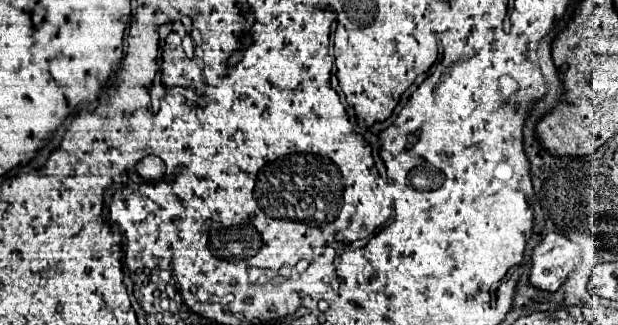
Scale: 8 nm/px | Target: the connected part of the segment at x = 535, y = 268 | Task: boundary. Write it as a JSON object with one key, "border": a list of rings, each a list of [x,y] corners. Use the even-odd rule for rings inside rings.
{"border":[[[546,234],[532,252],[528,280],[538,290],[556,292],[578,262],[580,246],[562,234]]]}

